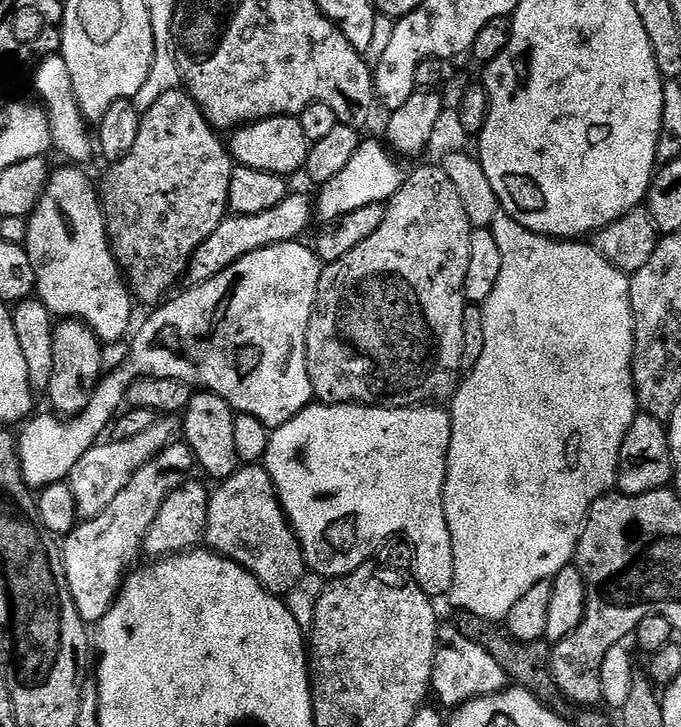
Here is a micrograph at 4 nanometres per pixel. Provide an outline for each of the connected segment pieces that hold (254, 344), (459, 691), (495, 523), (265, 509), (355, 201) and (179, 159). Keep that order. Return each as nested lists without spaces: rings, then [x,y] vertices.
[[[293,242],[290,244],[275,244],[274,246],[266,246],[254,250],[254,254],[246,254],[246,258],[242,258],[238,262],[234,262],[234,266],[230,266],[226,270],[222,270],[222,274],[218,274],[214,278],[210,278],[205,284],[198,284],[189,287],[189,292],[184,292],[181,296],[173,295],[167,302],[161,303],[155,309],[156,312],[140,329],[135,329],[134,335],[131,337],[132,349],[128,352],[128,357],[124,360],[121,368],[116,368],[112,373],[101,375],[96,388],[92,391],[92,397],[88,399],[88,403],[79,409],[75,414],[65,418],[60,414],[51,414],[52,416],[33,415],[19,429],[18,439],[16,441],[16,453],[20,456],[20,469],[22,470],[22,478],[28,483],[29,488],[33,490],[43,490],[49,488],[51,484],[58,484],[67,481],[71,477],[74,466],[78,466],[78,458],[82,458],[82,454],[86,454],[101,439],[100,436],[109,431],[110,425],[115,421],[118,413],[121,411],[122,405],[125,403],[128,387],[133,384],[140,376],[157,376],[158,378],[178,378],[182,382],[191,384],[193,389],[207,390],[218,394],[231,406],[237,413],[253,416],[263,422],[268,429],[280,428],[286,422],[290,422],[290,418],[294,418],[301,410],[313,403],[314,393],[312,383],[310,382],[310,374],[308,373],[308,359],[306,358],[306,334],[310,326],[310,318],[312,317],[312,308],[316,304],[316,295],[318,294],[318,282],[322,265],[320,259],[316,257],[315,251],[311,247],[308,248],[304,242]]]
[[[441,623],[437,627],[431,691],[441,700],[439,703],[445,709],[448,707],[448,710],[455,710],[478,696],[503,692],[508,683],[508,675],[502,670],[502,666],[498,666],[498,662],[494,662],[493,656],[486,654],[486,650],[478,646],[478,642],[470,642],[470,638],[462,635],[455,623]]]
[[[503,214],[494,218],[491,229],[494,234],[494,242],[498,242],[498,251],[502,253],[502,274],[498,274],[498,282],[495,284],[490,298],[484,301],[482,305],[484,309],[482,358],[478,358],[474,370],[467,373],[459,381],[458,387],[450,400],[452,437],[450,438],[450,450],[448,451],[448,477],[444,483],[444,513],[446,514],[446,522],[448,523],[450,538],[452,539],[452,549],[454,550],[454,582],[452,583],[450,593],[450,601],[452,600],[454,606],[453,609],[469,612],[470,614],[478,614],[478,618],[500,622],[507,618],[514,606],[514,602],[518,602],[518,598],[522,598],[522,594],[526,594],[530,590],[530,586],[534,586],[543,580],[551,580],[562,569],[569,567],[573,563],[576,547],[580,541],[580,531],[584,529],[584,521],[588,519],[588,512],[592,508],[592,503],[609,495],[616,488],[616,471],[620,461],[622,442],[626,438],[626,430],[630,430],[634,418],[638,415],[638,405],[636,402],[636,383],[632,377],[632,355],[636,345],[636,323],[632,317],[632,303],[630,302],[630,290],[628,289],[629,277],[625,273],[619,272],[610,262],[606,262],[606,258],[602,258],[602,254],[591,243],[557,240],[551,236],[540,236],[536,232],[531,232],[526,226],[514,222],[514,218]]]
[[[241,466],[235,474],[230,478],[219,481],[215,485],[216,489],[213,487],[211,489],[208,498],[208,513],[206,514],[206,530],[204,531],[204,540],[206,541],[207,547],[211,551],[218,552],[222,556],[229,557],[241,564],[245,568],[249,569],[253,576],[255,576],[256,581],[265,588],[266,591],[274,593],[276,596],[284,598],[287,597],[287,592],[292,592],[300,584],[300,575],[306,572],[306,565],[304,562],[304,557],[300,551],[300,544],[296,539],[294,539],[294,533],[291,528],[288,527],[288,519],[284,517],[284,512],[280,508],[280,499],[276,496],[276,488],[272,484],[272,479],[270,474],[266,471],[263,466]]]
[[[361,139],[354,158],[350,158],[342,174],[319,185],[317,192],[320,193],[314,196],[314,216],[320,224],[329,224],[334,218],[350,214],[350,210],[358,210],[362,206],[384,204],[403,186],[406,172],[400,169],[401,161],[381,141],[380,144],[376,140]]]
[[[187,91],[164,92],[141,115],[134,150],[130,150],[126,158],[115,161],[104,176],[104,185],[99,185],[100,206],[104,210],[112,256],[139,303],[141,300],[151,306],[159,305],[173,291],[171,288],[185,279],[194,250],[198,250],[229,215],[228,195],[234,161],[225,141],[223,144],[216,136],[219,136],[217,129],[200,113]]]

